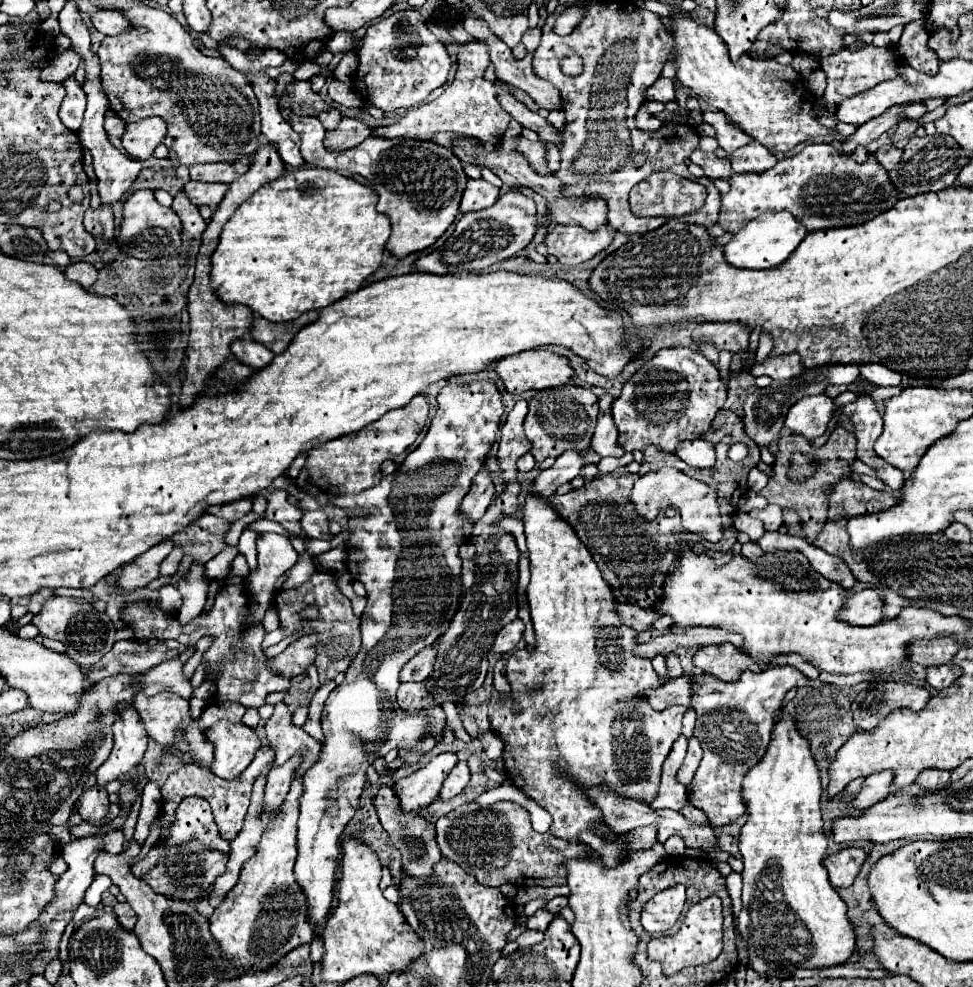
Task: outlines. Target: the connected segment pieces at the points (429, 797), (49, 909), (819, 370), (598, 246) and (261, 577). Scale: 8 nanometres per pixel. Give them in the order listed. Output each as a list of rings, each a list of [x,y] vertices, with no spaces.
[[[444,752],[432,758],[424,768],[416,770],[414,774],[406,778],[396,778],[392,790],[400,800],[400,808],[404,812],[418,812],[430,806],[438,798],[438,792],[456,762],[456,754]]]
[[[100,834],[76,838],[62,846],[62,858],[68,864],[68,872],[64,872],[56,884],[56,900],[44,908],[40,918],[34,922],[36,926],[48,924],[56,914],[72,910],[84,898],[84,892],[92,884],[92,862],[96,854],[104,848],[104,838]]]
[[[848,364],[848,366],[816,366],[816,370],[802,370],[800,376],[790,378],[790,380],[774,380],[768,388],[758,388],[754,392],[748,394],[746,402],[744,402],[744,416],[742,416],[742,424],[744,424],[744,432],[748,438],[752,438],[758,446],[770,446],[774,440],[780,438],[780,430],[784,426],[784,418],[788,414],[788,410],[792,408],[792,404],[796,404],[800,398],[806,398],[810,394],[820,394],[824,392],[828,386],[832,384],[852,384],[856,382],[860,374],[860,368],[856,364]]]
[[[554,226],[546,236],[544,244],[548,254],[556,256],[564,266],[578,266],[598,252],[606,250],[614,240],[614,230],[610,226],[600,226],[600,230],[588,232],[582,226]]]
[[[282,534],[258,536],[258,566],[246,578],[248,594],[252,598],[252,622],[264,620],[268,606],[276,596],[276,580],[288,572],[298,560],[290,538]]]

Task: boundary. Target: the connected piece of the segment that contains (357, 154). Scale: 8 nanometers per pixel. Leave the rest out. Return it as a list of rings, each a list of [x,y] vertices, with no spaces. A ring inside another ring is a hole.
[[[296,114],[288,116],[288,124],[294,128],[294,132],[300,134],[302,140],[302,156],[308,164],[312,166],[320,166],[320,168],[334,168],[334,170],[348,170],[352,174],[358,174],[362,178],[366,178],[366,184],[372,186],[372,190],[378,194],[378,204],[376,210],[386,214],[390,218],[392,224],[392,234],[386,242],[386,250],[396,256],[396,258],[406,258],[412,252],[420,252],[426,250],[428,246],[432,246],[446,230],[448,226],[456,220],[458,216],[458,204],[466,186],[466,174],[462,168],[462,162],[444,146],[438,146],[434,142],[426,142],[426,140],[412,140],[412,138],[376,138],[370,136],[366,138],[360,146],[344,150],[344,152],[330,152],[322,146],[324,140],[324,126],[320,124],[318,118],[300,118]]]

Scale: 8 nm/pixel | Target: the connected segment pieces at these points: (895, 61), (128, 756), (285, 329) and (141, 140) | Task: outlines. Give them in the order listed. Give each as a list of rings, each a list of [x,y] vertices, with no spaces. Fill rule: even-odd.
[[[864,44],[862,50],[842,48],[840,52],[820,60],[820,68],[828,76],[828,86],[824,90],[823,98],[827,103],[839,105],[848,97],[860,94],[864,90],[870,90],[878,82],[894,78],[898,64],[900,64],[900,58],[890,48],[876,48],[872,44]]]
[[[118,706],[118,718],[112,726],[114,730],[114,748],[110,758],[96,770],[98,786],[104,786],[110,780],[116,780],[122,774],[128,774],[134,766],[140,764],[146,746],[148,732],[140,722],[134,706]]]
[[[306,312],[298,320],[284,322],[284,324],[272,324],[258,316],[252,324],[250,336],[256,342],[268,346],[274,354],[282,354],[288,348],[288,344],[292,342],[292,338],[298,334],[298,330],[312,324],[316,318],[318,318],[318,312]]]
[[[144,118],[126,126],[122,134],[122,146],[126,154],[134,160],[146,160],[152,156],[152,150],[164,140],[166,124],[162,118]]]

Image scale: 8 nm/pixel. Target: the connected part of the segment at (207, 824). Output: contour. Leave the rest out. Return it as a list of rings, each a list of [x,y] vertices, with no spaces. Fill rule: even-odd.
[[[184,798],[176,810],[176,822],[168,830],[168,846],[178,846],[188,840],[200,840],[208,848],[228,854],[228,842],[220,838],[212,808],[204,798]]]

